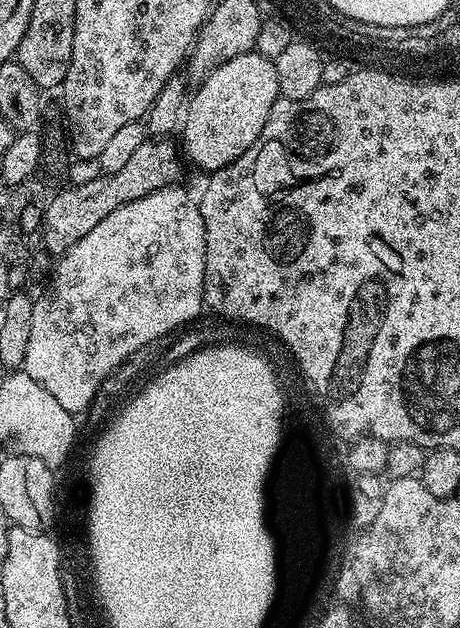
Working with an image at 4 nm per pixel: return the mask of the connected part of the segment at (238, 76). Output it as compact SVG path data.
M255 50L218 66L210 78L195 85L194 91L182 116L182 156L187 163L189 160L194 167L201 168L204 174L222 170L246 154L246 150L254 146L258 134L262 134L262 126L266 126L274 102L281 99L275 63Z

